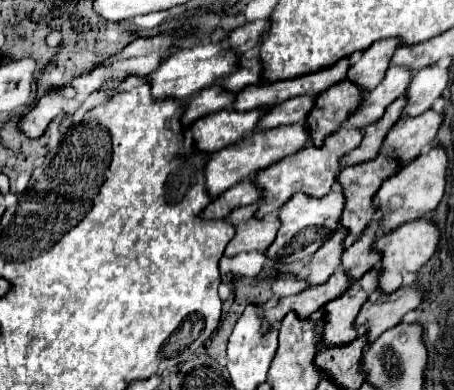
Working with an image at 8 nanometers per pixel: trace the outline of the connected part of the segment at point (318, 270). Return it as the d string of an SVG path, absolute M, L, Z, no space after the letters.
M339 228L339 232L325 244L321 246L313 258L309 260L309 284L325 284L329 280L329 276L341 266L341 258L343 258L343 240L347 238L347 230Z

